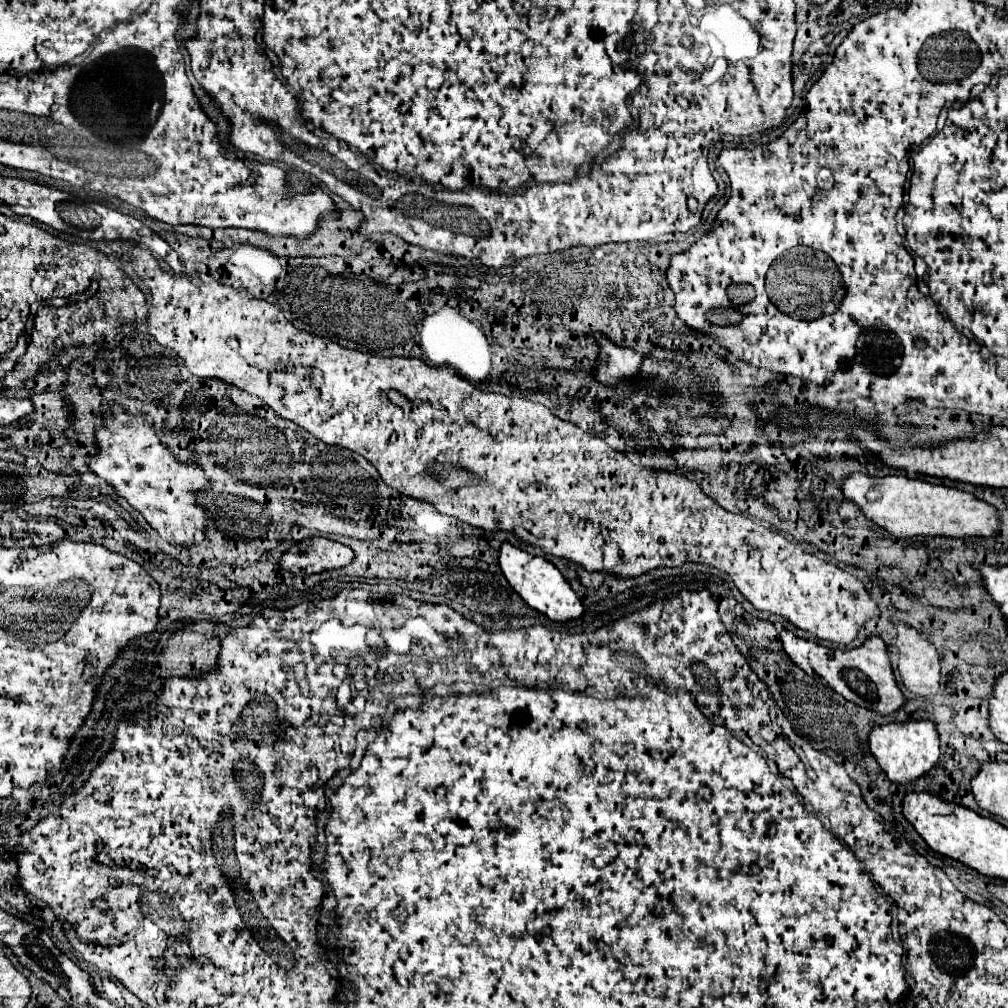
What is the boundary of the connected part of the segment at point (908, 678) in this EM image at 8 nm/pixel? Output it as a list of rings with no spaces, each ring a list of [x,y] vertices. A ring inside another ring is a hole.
[[[891,618],[891,621],[897,630],[896,646],[900,652],[898,672],[900,672],[902,684],[916,696],[934,696],[940,690],[940,656],[938,656],[938,650],[918,630],[907,627],[904,622],[896,618]]]

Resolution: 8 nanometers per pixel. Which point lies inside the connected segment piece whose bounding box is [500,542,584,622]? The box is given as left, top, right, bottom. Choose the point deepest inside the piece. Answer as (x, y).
(539, 582)

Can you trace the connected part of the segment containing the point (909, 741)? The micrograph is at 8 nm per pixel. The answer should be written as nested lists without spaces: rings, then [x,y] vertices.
[[[930,720],[886,724],[872,730],[870,750],[876,756],[878,764],[884,768],[886,776],[894,784],[906,784],[906,782],[918,780],[920,776],[924,776],[936,766],[940,758],[940,738],[938,738],[936,724]]]

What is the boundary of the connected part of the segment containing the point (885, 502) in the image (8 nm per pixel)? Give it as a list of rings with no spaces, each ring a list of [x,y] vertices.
[[[856,472],[850,478],[846,478],[842,490],[846,498],[858,504],[858,508],[864,512],[868,520],[876,522],[880,528],[888,530],[898,538],[908,538],[908,536],[986,538],[986,536],[996,536],[1000,532],[1000,514],[992,504],[952,486],[930,484],[926,480],[908,478],[908,476],[870,478],[862,472]]]

